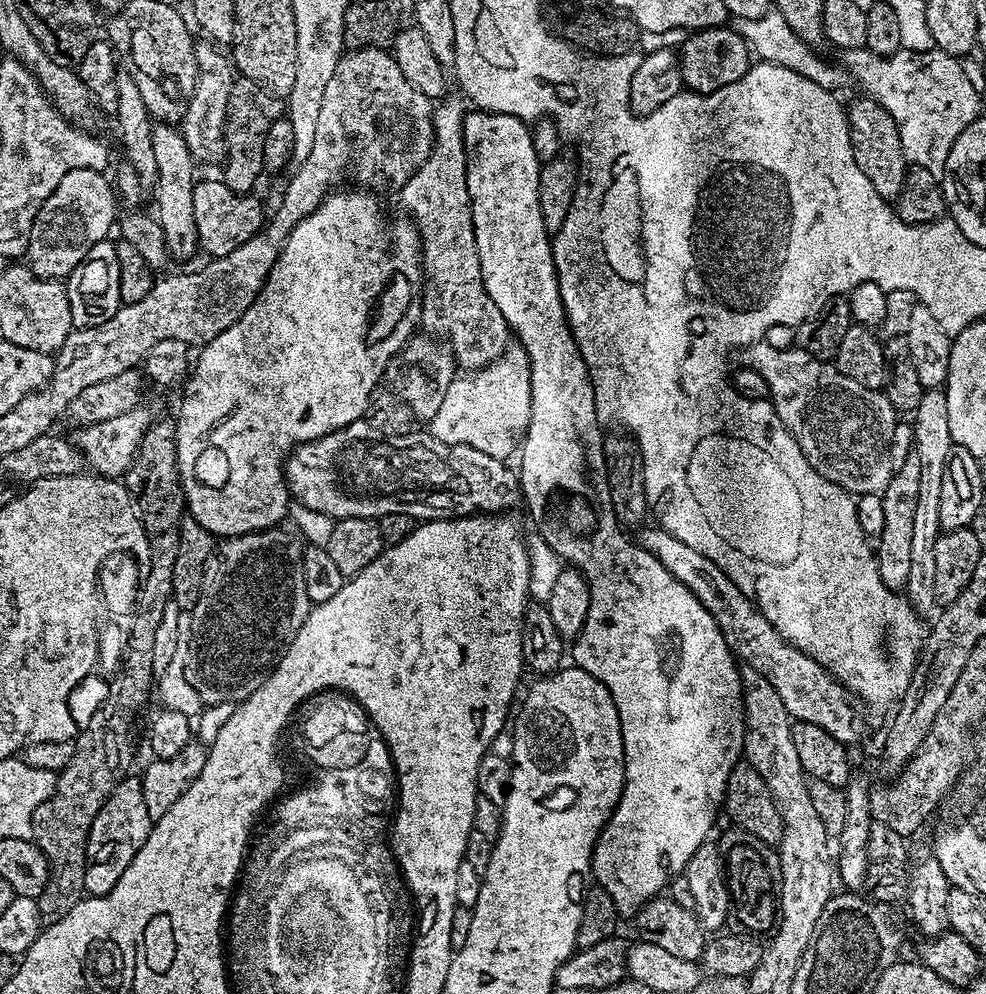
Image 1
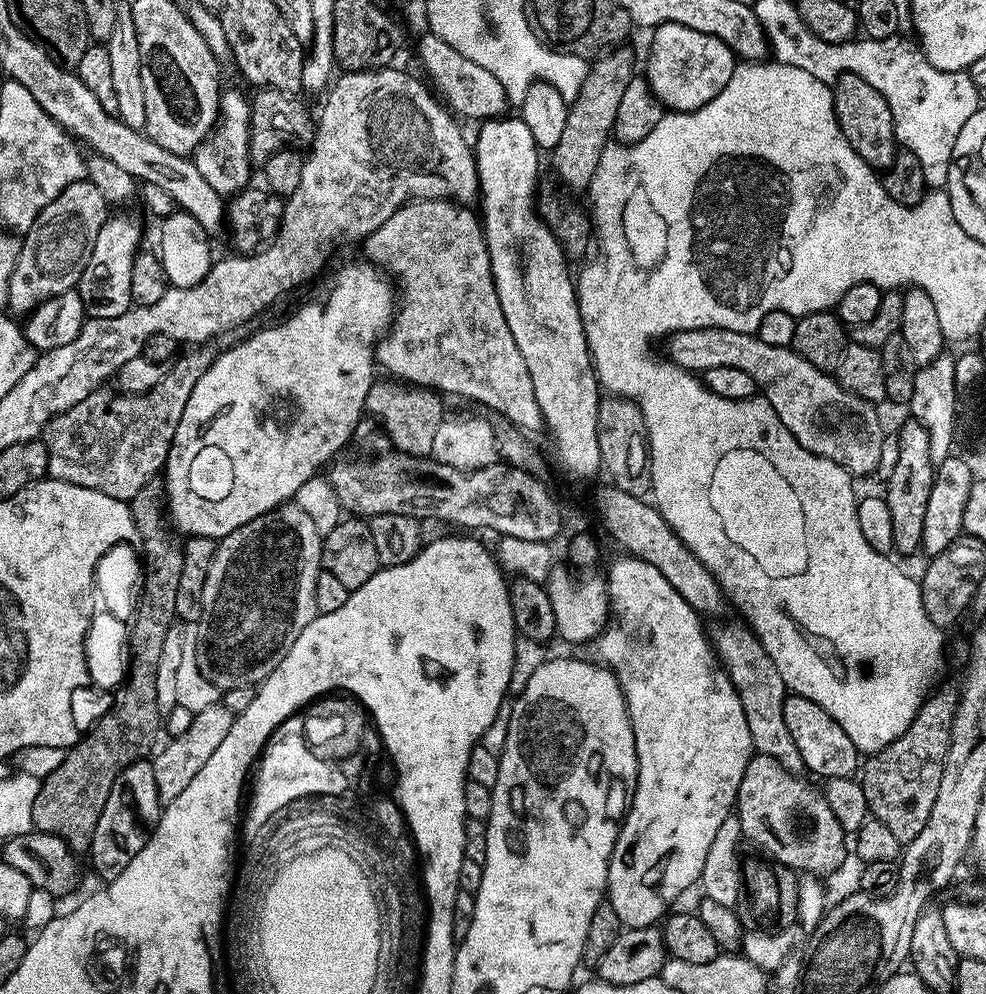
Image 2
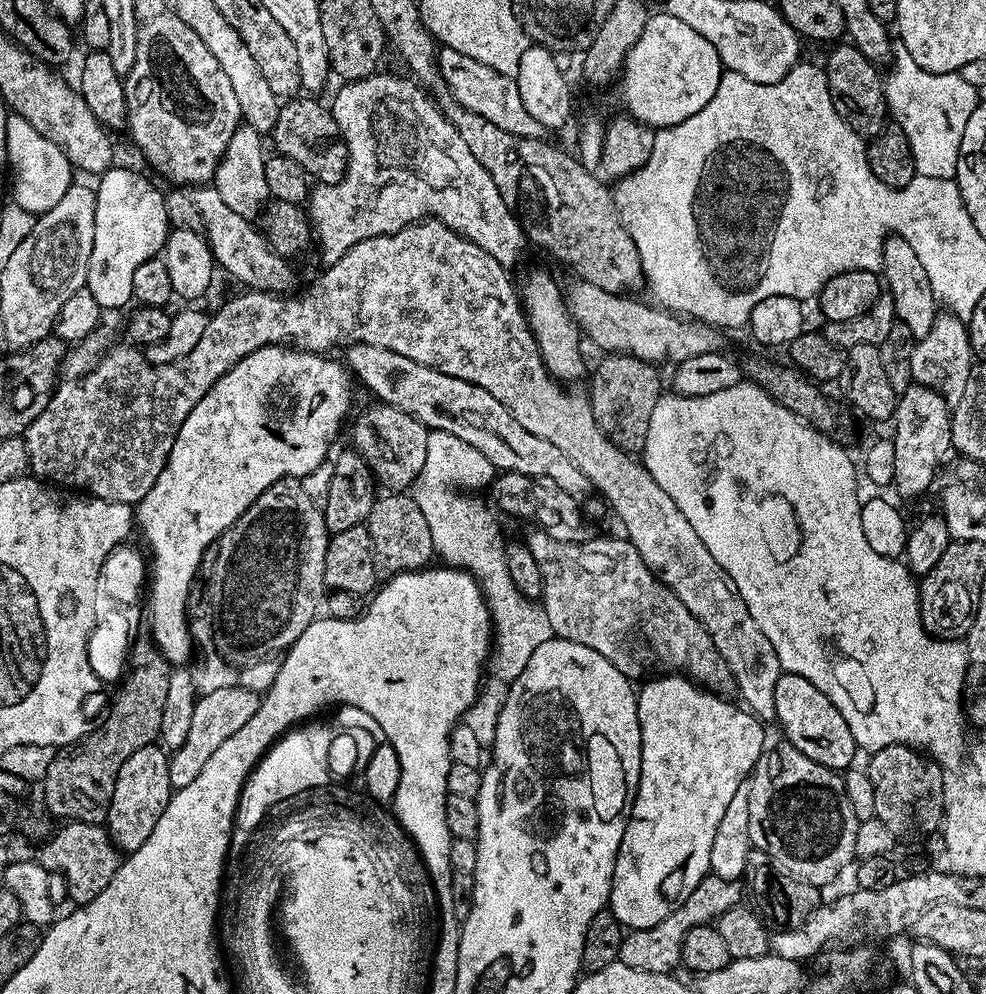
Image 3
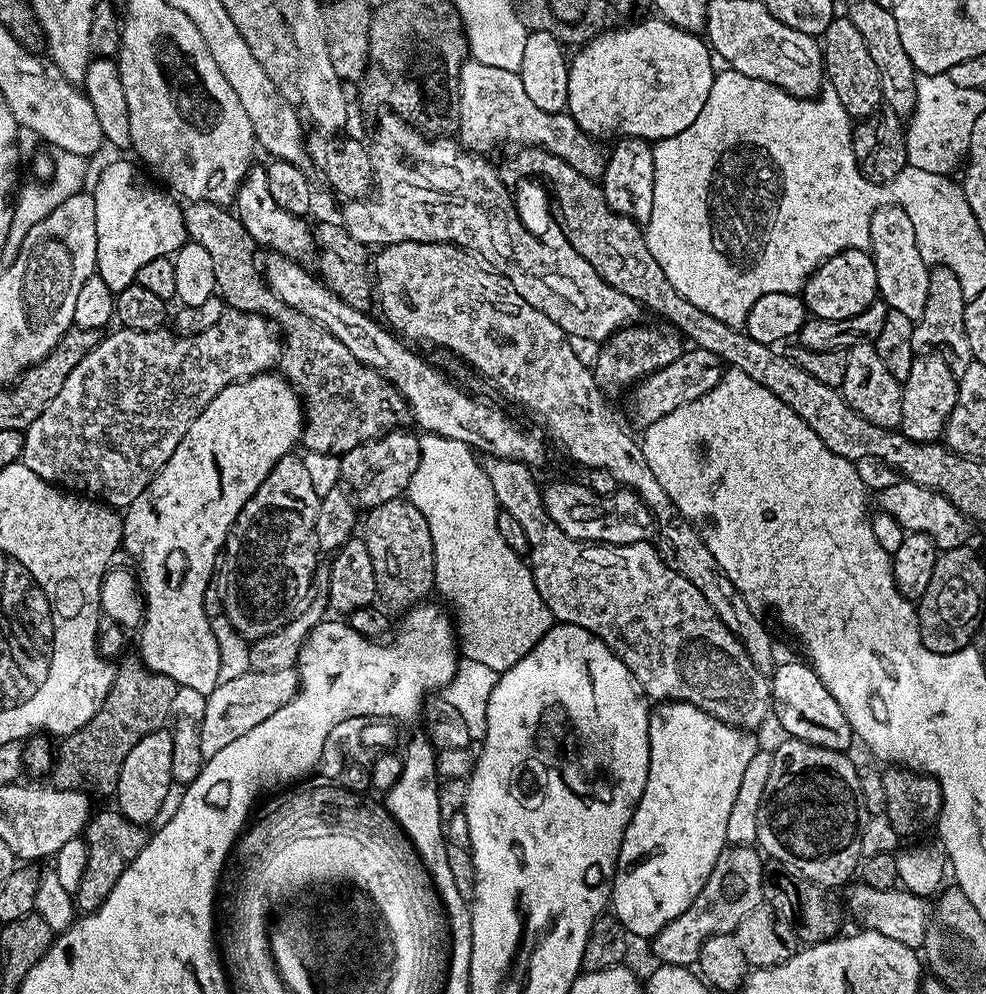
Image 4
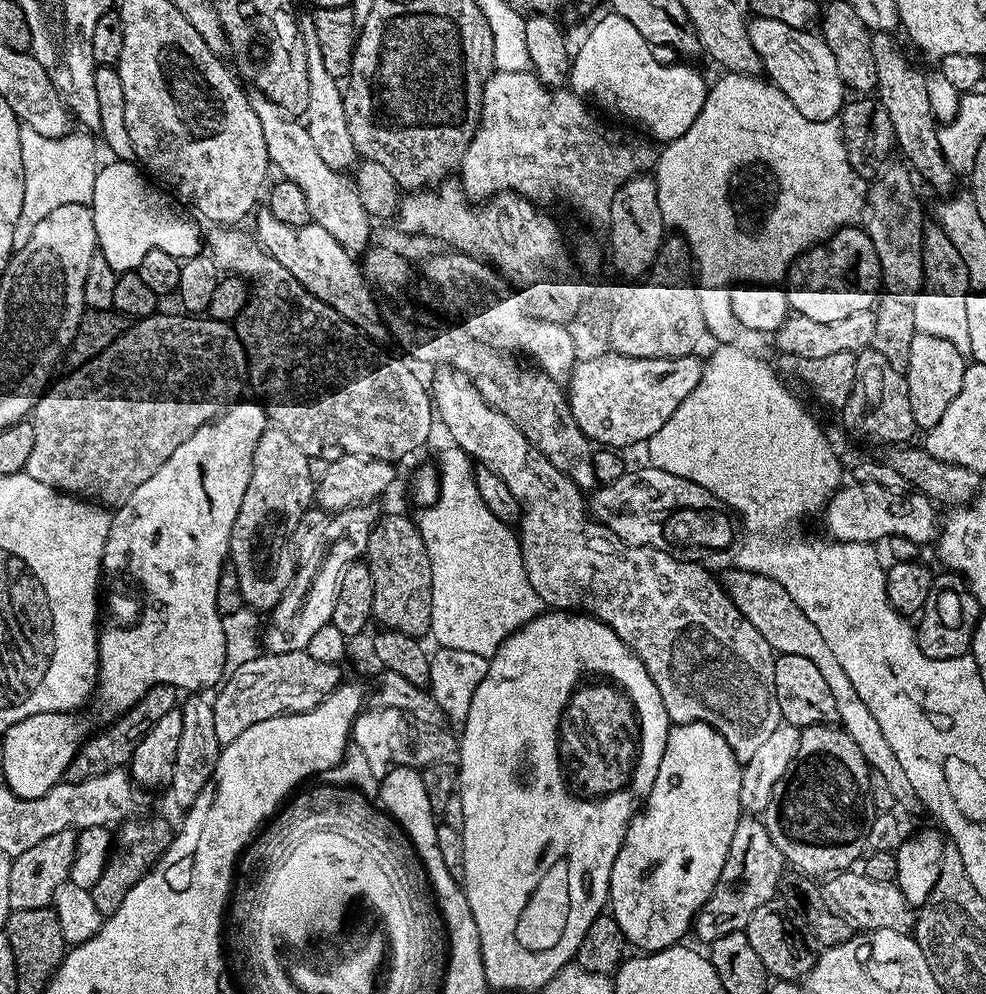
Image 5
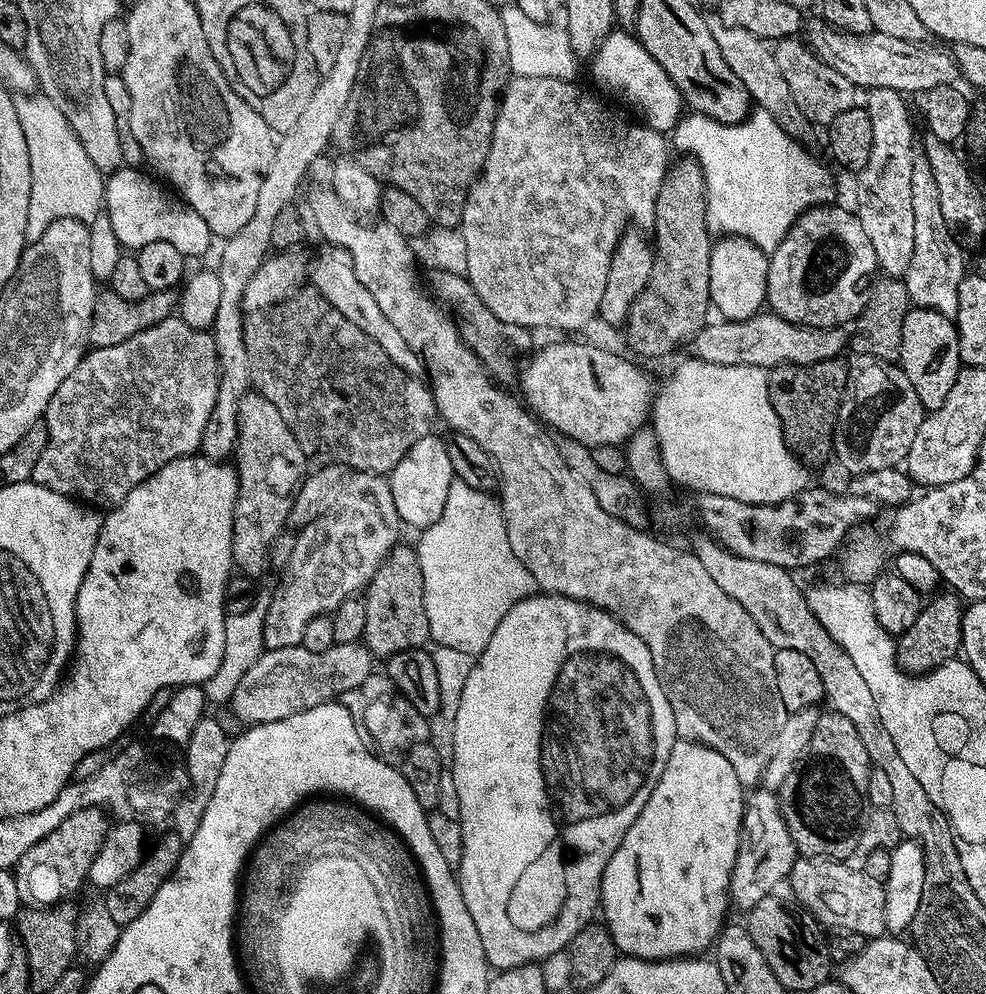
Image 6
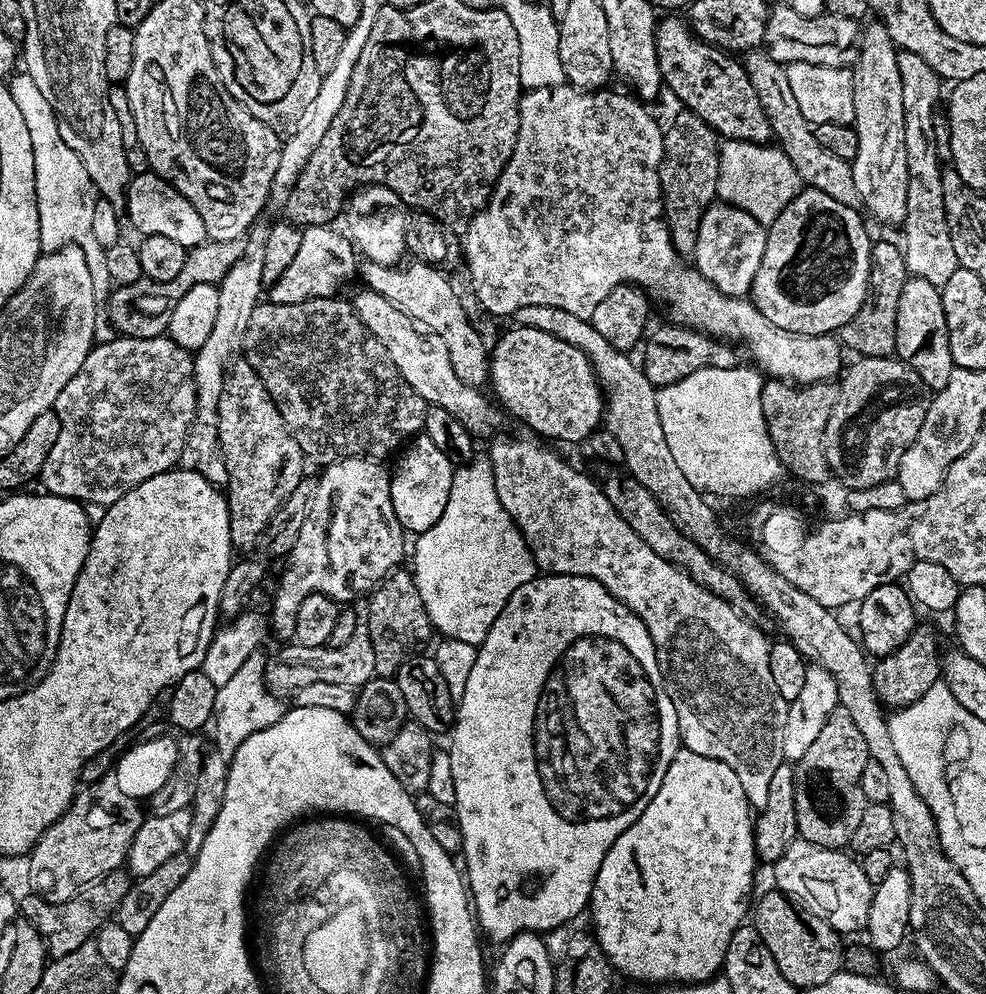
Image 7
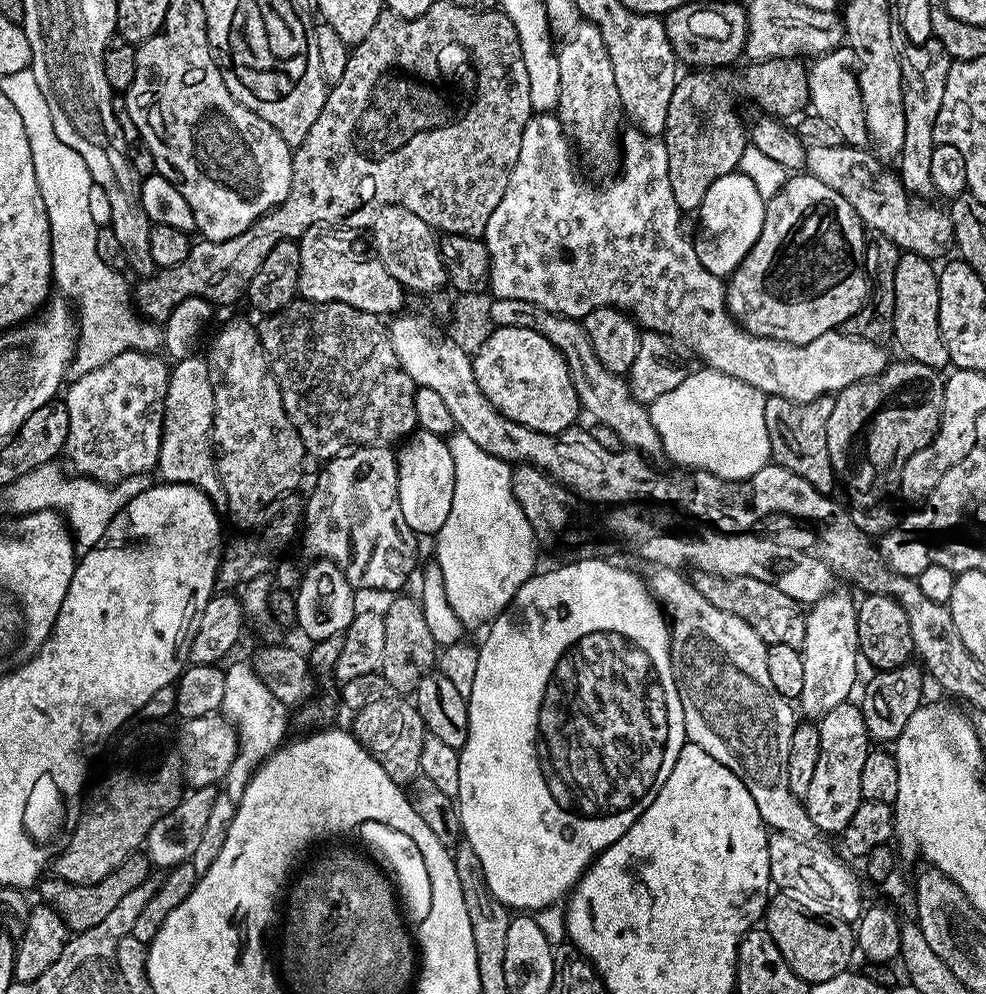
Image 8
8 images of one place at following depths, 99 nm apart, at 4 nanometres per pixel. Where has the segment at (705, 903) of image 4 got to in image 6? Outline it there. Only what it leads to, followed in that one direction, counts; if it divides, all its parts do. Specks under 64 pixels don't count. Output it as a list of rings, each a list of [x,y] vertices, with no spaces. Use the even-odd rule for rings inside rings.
[[[752,790],[744,801],[744,823],[742,825],[743,846],[738,850],[732,882],[728,887],[730,900],[741,910],[747,910],[762,902],[762,898],[773,895],[780,883],[792,875],[798,853],[796,844],[790,838],[790,830],[780,809],[780,798],[772,790]],[[760,791],[760,792],[756,792]]]

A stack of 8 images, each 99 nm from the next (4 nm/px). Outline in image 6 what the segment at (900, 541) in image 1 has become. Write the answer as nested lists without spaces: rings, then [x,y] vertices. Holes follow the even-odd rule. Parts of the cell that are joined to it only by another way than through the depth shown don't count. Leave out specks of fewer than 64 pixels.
[[[909,307],[902,322],[902,354],[898,361],[906,378],[918,390],[918,398],[928,412],[938,410],[950,394],[961,370],[958,333],[953,317],[944,316],[934,309]]]

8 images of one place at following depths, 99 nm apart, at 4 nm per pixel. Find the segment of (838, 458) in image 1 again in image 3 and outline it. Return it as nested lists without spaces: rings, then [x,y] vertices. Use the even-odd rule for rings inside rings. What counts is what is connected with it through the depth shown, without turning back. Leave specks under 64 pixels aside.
[[[582,279],[575,283],[566,288],[568,309],[572,311],[581,333],[587,339],[589,336],[598,347],[605,348],[605,353],[637,356],[639,360],[657,366],[675,366],[688,358],[719,352],[725,347],[725,333],[711,324],[681,318],[659,306],[642,304],[628,299],[627,295],[607,292]]]

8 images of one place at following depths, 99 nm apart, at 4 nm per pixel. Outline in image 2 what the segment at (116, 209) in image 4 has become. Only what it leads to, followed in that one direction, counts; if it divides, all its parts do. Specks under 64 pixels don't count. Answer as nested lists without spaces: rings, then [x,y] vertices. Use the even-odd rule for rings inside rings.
[[[109,215],[102,230],[98,230],[98,238],[94,242],[94,250],[86,262],[86,270],[82,270],[78,291],[82,298],[85,317],[118,318],[118,314],[126,314],[133,307],[130,294],[130,266],[141,247],[140,228],[128,216]]]

